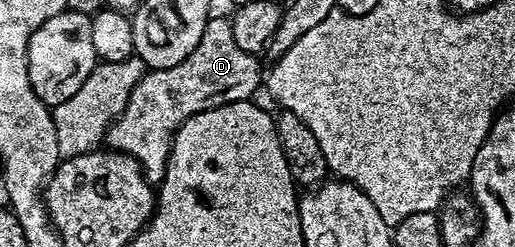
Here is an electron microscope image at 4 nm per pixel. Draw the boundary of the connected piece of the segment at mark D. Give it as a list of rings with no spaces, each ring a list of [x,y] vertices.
[[[213,17],[204,23],[199,31],[200,39],[196,47],[185,56],[184,59],[173,61],[170,68],[165,70],[149,69],[140,77],[138,84],[130,92],[130,98],[126,100],[126,106],[112,121],[106,135],[106,146],[109,150],[118,150],[132,155],[143,167],[144,178],[153,186],[158,186],[165,178],[165,168],[168,156],[172,151],[174,131],[186,120],[200,114],[204,110],[212,110],[216,106],[225,106],[228,102],[246,102],[253,97],[252,93],[262,86],[262,70],[260,74],[260,61],[257,55],[242,52],[238,44],[234,44],[232,35],[232,23]]]

